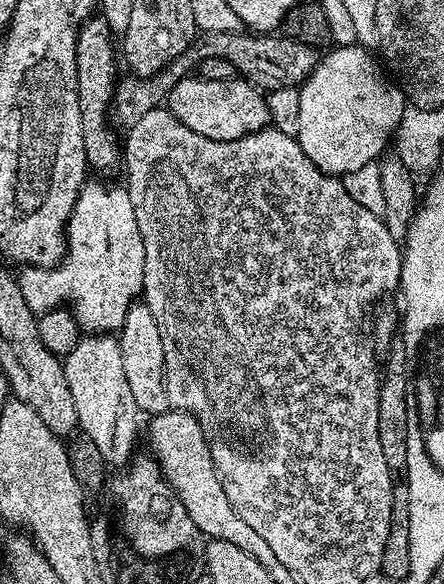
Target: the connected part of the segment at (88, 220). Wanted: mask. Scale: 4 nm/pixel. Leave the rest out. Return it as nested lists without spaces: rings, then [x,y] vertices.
[[[88,179],[67,220],[66,234],[67,254],[58,264],[50,268],[27,266],[20,271],[23,273],[18,273],[19,289],[25,294],[25,302],[29,302],[29,310],[42,314],[50,308],[69,306],[84,333],[118,333],[132,304],[140,299],[145,274],[145,246],[141,242],[141,230],[137,230],[137,214],[133,214],[133,202],[126,187]]]

